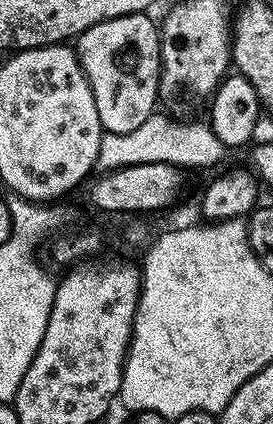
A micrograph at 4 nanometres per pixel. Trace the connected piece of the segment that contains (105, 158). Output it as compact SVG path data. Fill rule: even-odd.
M154 113L151 117L147 117L147 121L143 121L143 125L131 129L131 133L111 133L106 131L99 141L97 167L102 172L114 171L127 165L143 165L144 163L170 163L182 169L188 169L188 167L213 167L224 155L227 155L227 149L223 145L223 141L219 141L219 137L215 137L212 126L208 122L201 122L174 121L164 113Z

